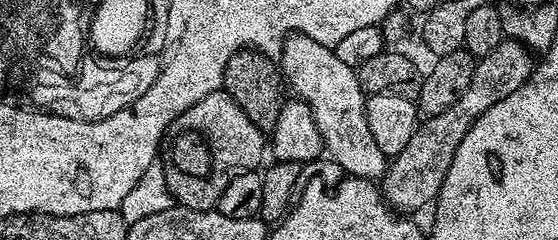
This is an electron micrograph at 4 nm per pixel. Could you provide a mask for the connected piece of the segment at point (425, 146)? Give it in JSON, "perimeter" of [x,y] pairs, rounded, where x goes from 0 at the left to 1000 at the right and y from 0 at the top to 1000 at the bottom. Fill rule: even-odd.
{"perimeter":[[[905,154],[892,200],[878,217],[878,233],[851,263],[842,350],[819,425],[776,492],[758,496],[747,521],[742,567],[735,567],[735,600],[728,600],[728,617],[720,617],[720,633],[697,671],[685,746],[685,804],[688,838],[704,879],[738,900],[744,875],[758,858],[772,863],[780,846],[789,813],[792,750],[799,750],[799,717],[806,717],[806,667],[814,667],[814,633],[821,633],[821,600],[828,600],[835,550],[842,550],[864,467],[885,450],[892,417],[907,417],[914,383],[928,383],[928,367],[946,342],[955,288],[955,213],[914,154]]]}

